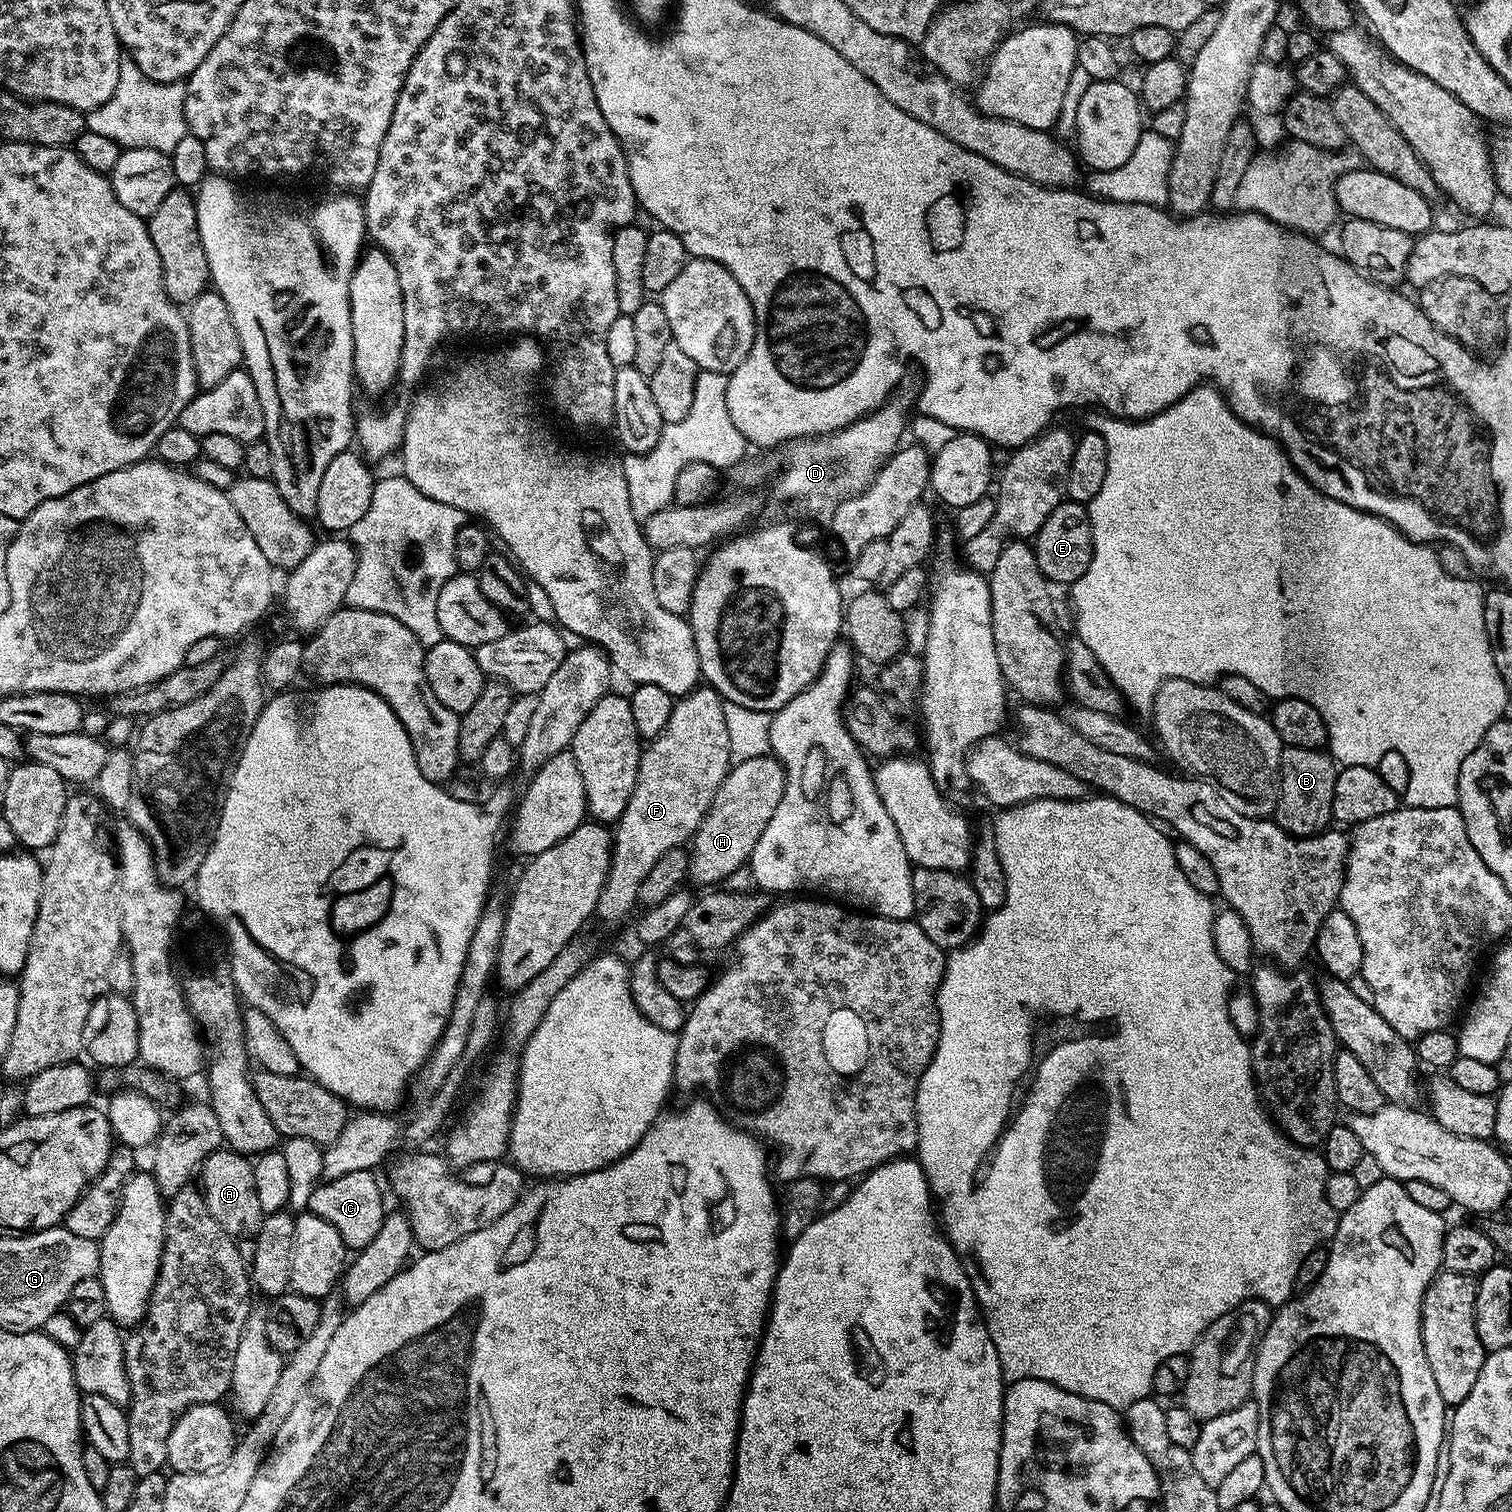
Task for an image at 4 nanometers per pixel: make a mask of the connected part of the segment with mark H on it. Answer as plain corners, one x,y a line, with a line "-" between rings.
771,754
758,758
747,759
741,764
732,764
727,774
722,778
722,786
714,794
708,812
703,822
698,826
696,835
690,841
688,857
688,874
694,881
704,886
716,886
719,882
727,881
740,868
745,867
752,859
754,846
758,846
758,838
762,838
762,830
766,830
770,818
774,818
774,810
778,810
778,802
782,802
782,794
786,786
784,767

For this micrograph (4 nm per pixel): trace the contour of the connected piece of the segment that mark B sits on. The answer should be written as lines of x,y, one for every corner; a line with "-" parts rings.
1289,748
1280,753
1280,801
1275,823
1294,836
1314,836
1329,827
1334,802
1334,782
1338,765
1327,751
1319,748

